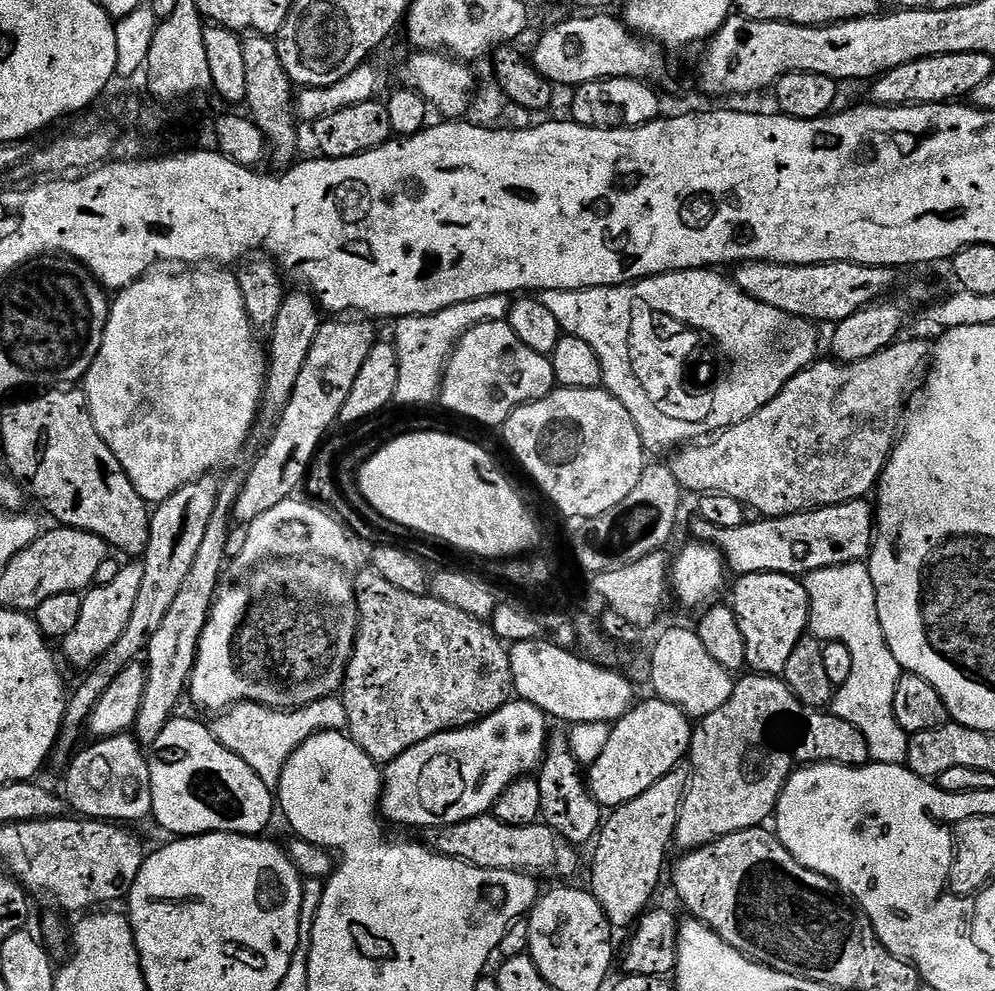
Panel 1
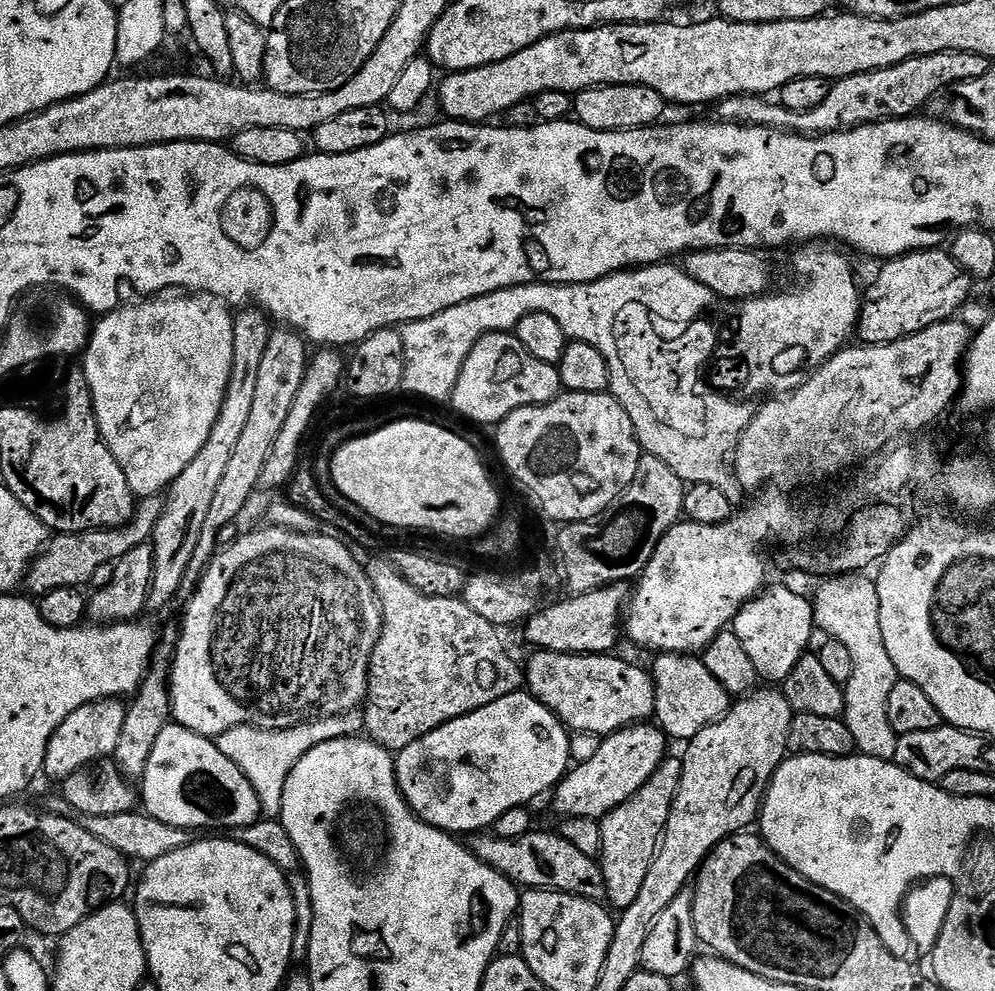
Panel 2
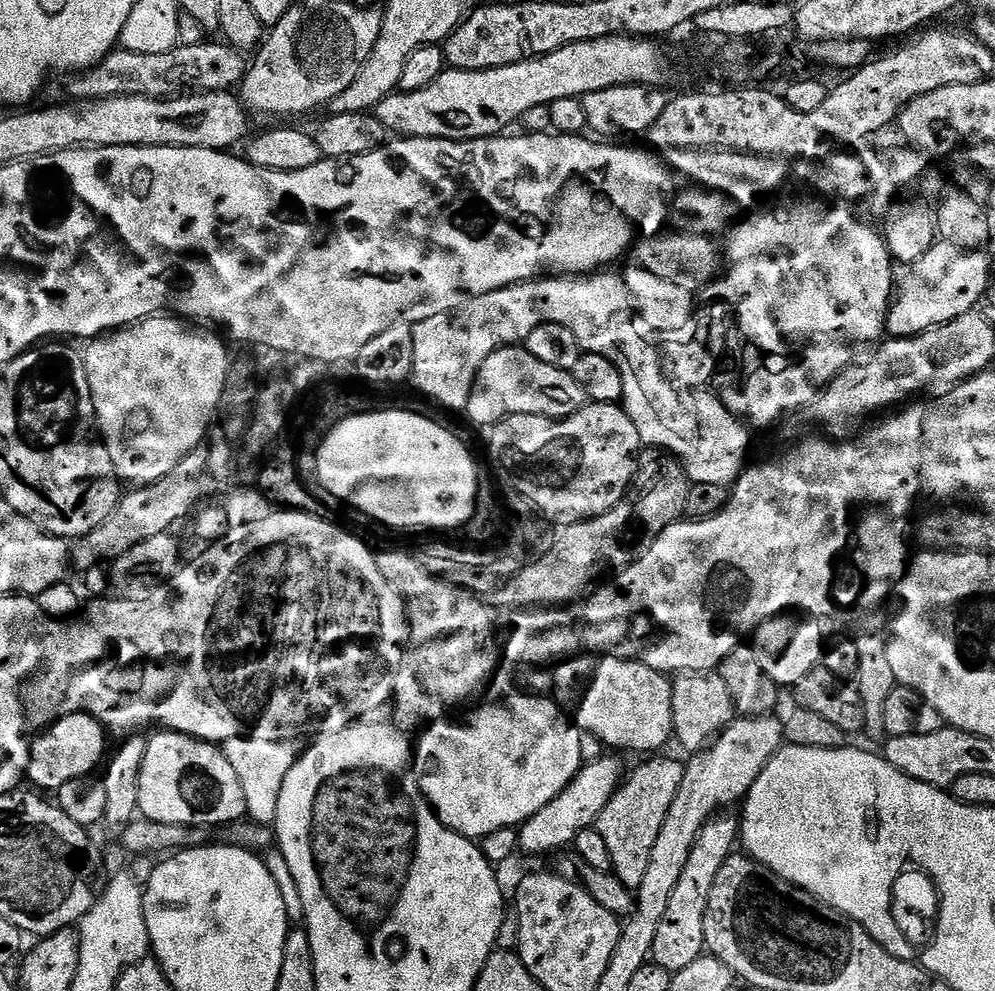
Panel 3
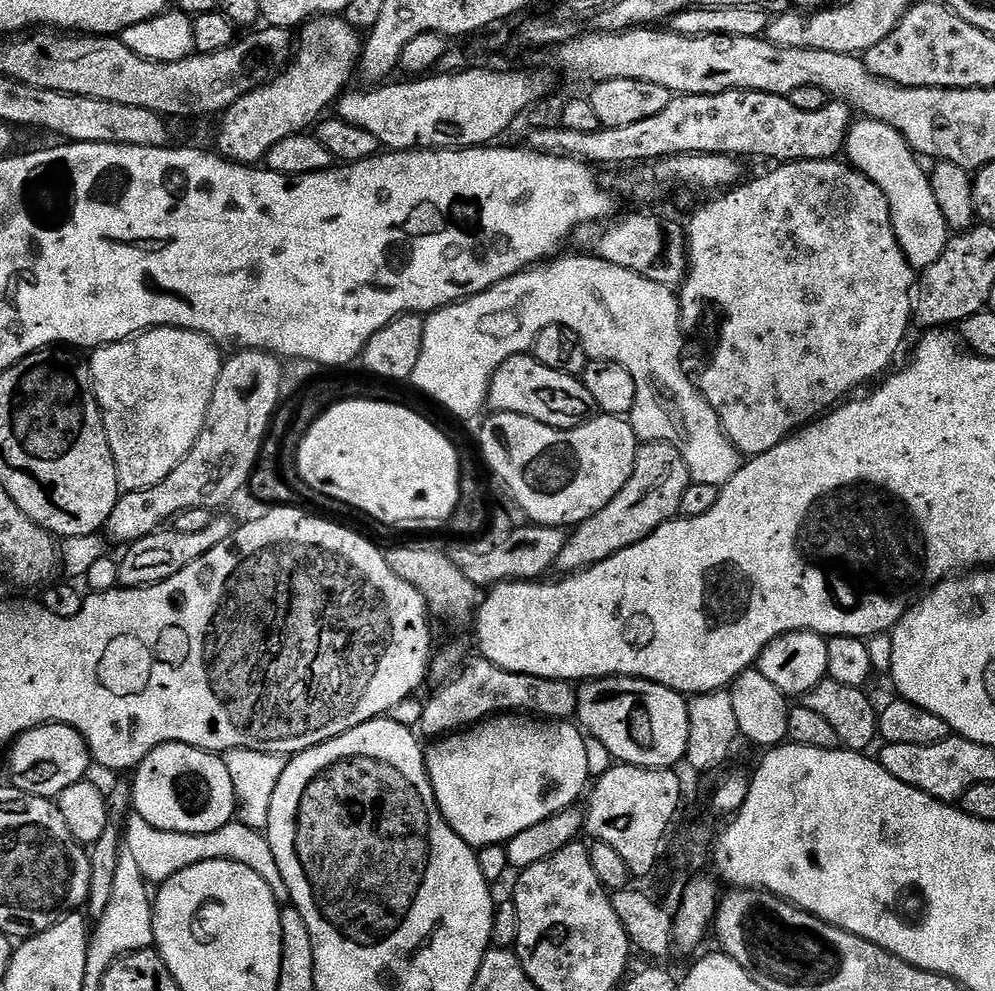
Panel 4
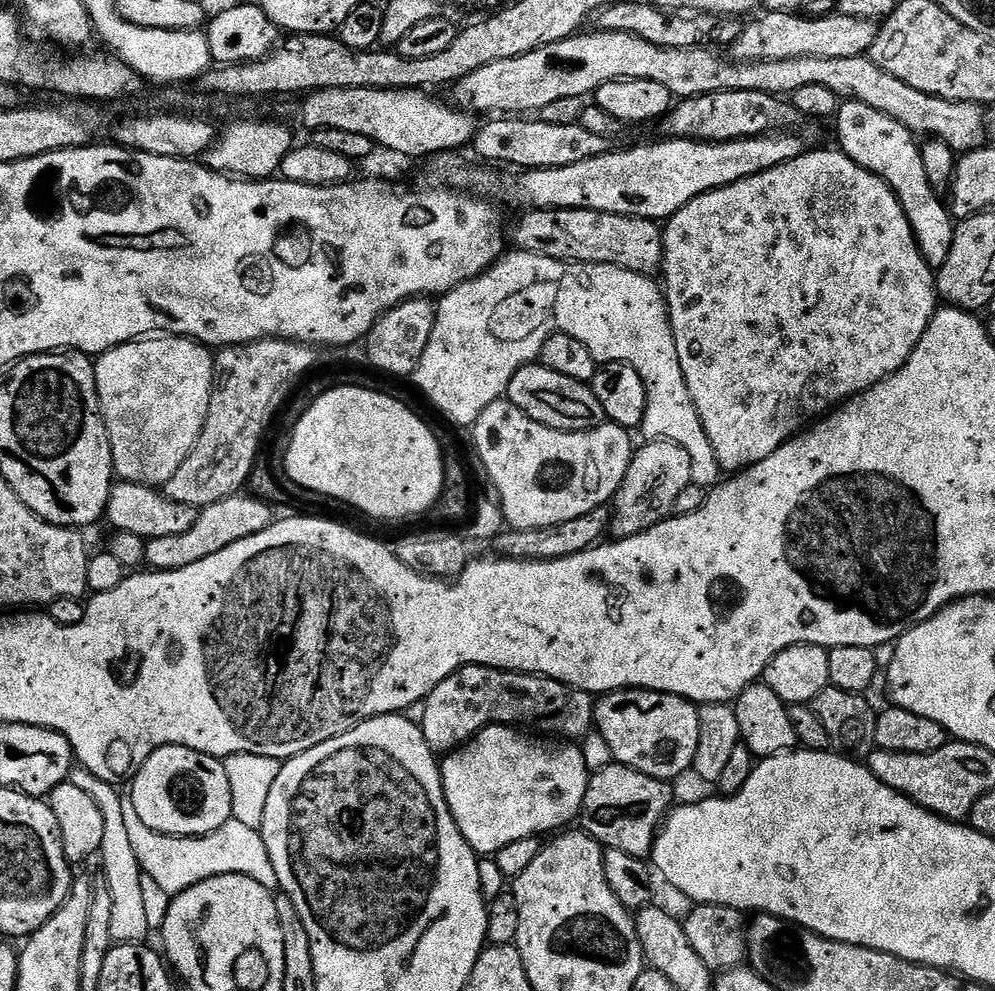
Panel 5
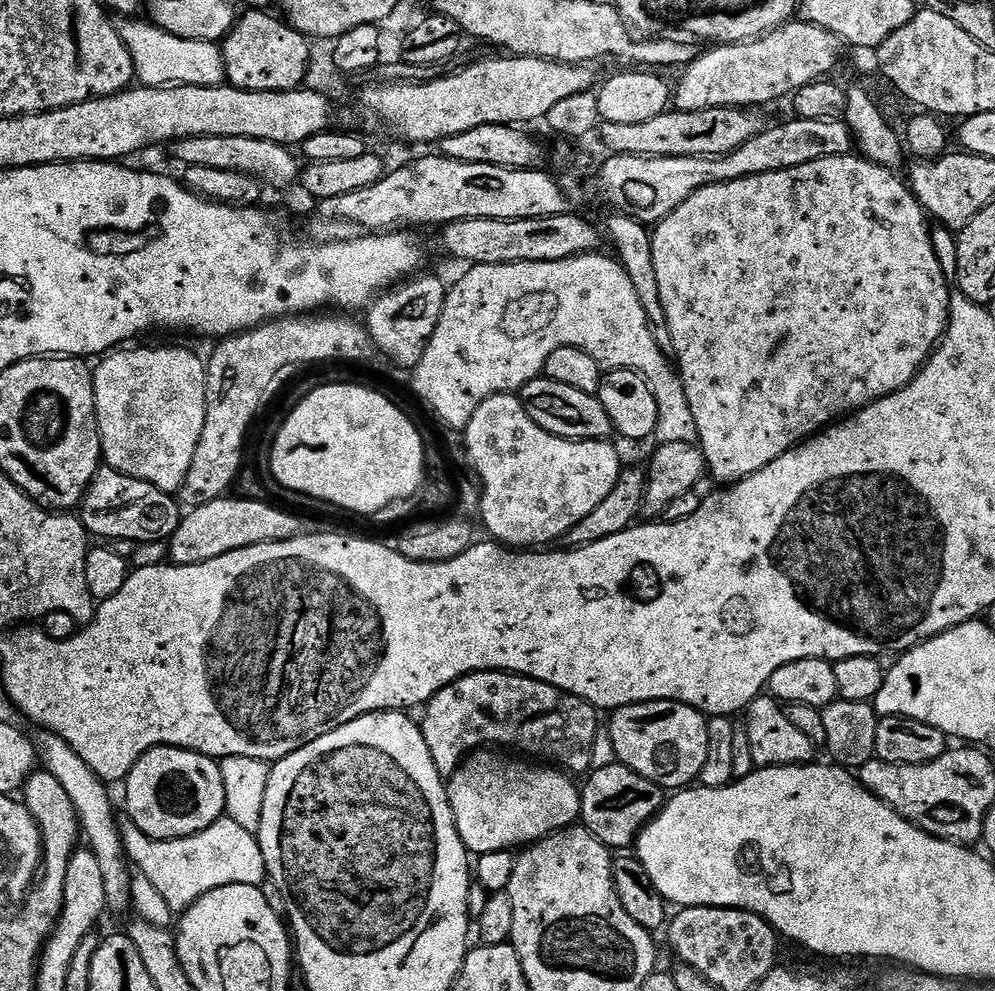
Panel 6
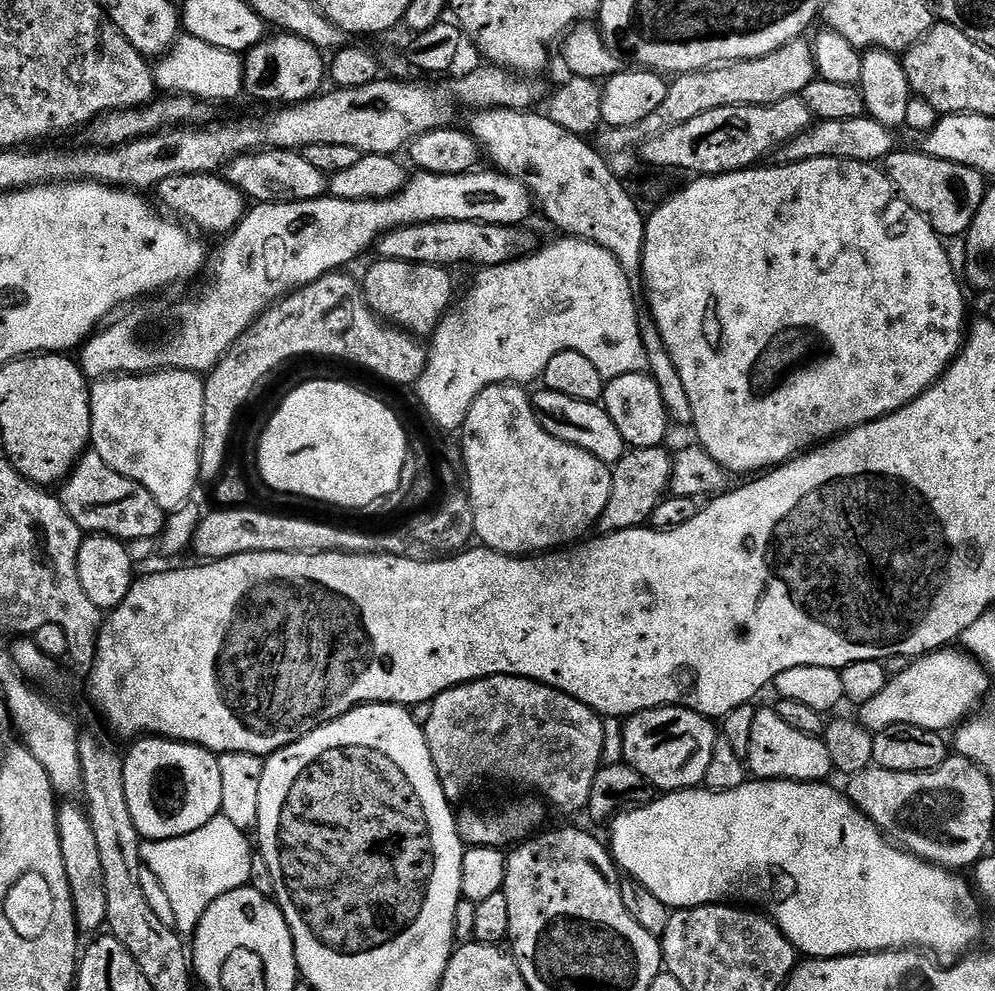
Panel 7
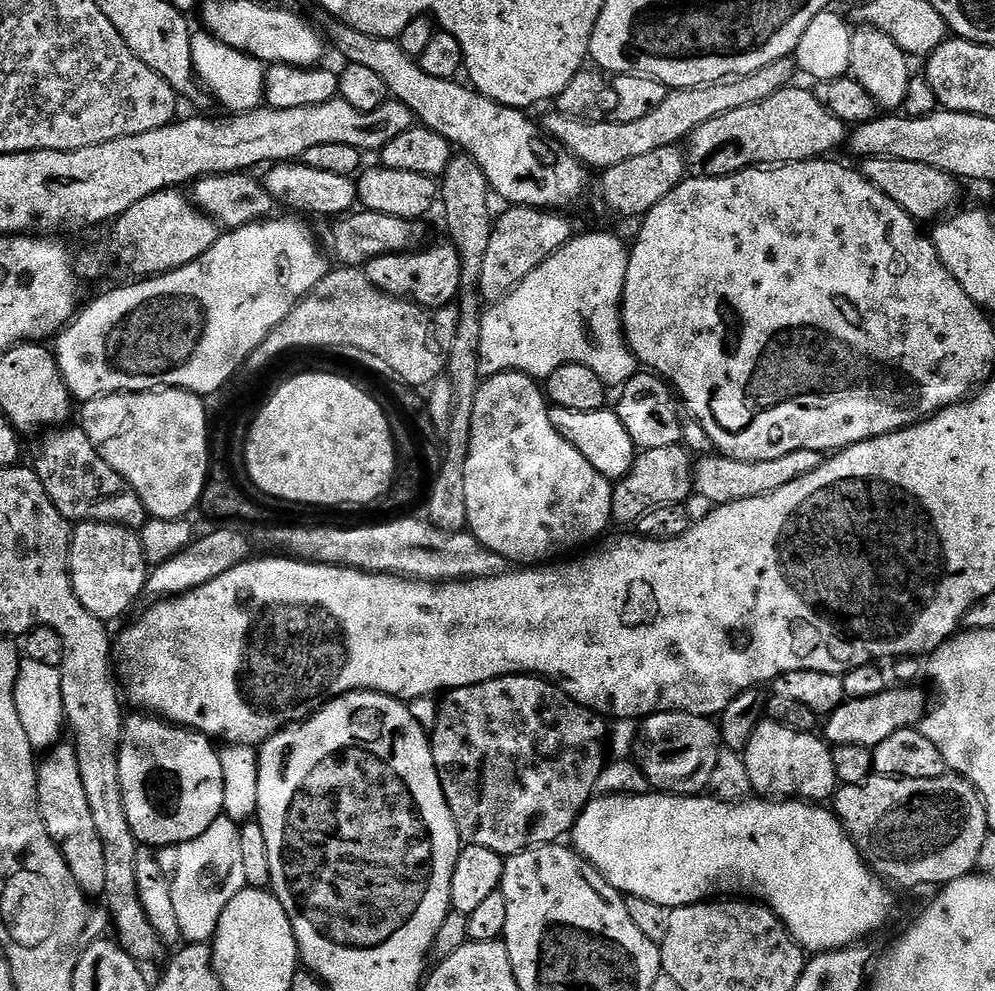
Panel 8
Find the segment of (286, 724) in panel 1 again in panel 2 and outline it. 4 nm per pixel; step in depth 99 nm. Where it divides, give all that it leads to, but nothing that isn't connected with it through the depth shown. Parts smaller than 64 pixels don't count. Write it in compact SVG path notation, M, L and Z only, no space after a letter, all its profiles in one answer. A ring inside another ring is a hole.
M360 710L343 712L337 716L323 716L306 724L293 728L251 728L248 724L239 724L222 735L215 737L218 750L250 778L250 786L258 794L260 811L265 817L279 817L282 810L282 794L286 786L286 778L290 778L290 770L302 762L302 758L311 748L322 742L345 740L348 736L359 737L364 732L364 713Z

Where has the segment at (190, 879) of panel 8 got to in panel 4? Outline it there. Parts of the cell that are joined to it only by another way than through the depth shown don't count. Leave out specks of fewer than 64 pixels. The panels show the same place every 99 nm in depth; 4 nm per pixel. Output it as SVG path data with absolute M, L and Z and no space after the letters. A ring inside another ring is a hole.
M133 810L128 814L123 843L126 845L126 851L134 854L134 859L138 862L138 870L142 870L149 885L159 886L174 874L178 874L178 870L186 870L186 866L194 866L198 862L233 860L242 866L250 866L250 870L254 870L254 874L258 874L258 878L262 878L262 882L270 886L277 904L284 906L290 901L290 890L286 890L282 870L278 870L278 861L274 859L274 850L270 850L267 835L245 824L233 822L210 834L167 832L150 826L146 818L142 818Z

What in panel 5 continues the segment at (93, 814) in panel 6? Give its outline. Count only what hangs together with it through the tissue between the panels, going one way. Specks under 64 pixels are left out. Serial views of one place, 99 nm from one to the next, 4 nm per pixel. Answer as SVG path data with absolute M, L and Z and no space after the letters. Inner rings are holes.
M79 766L73 767L70 783L78 786L85 794L94 798L98 810L102 810L102 846L98 853L98 861L104 867L102 878L110 886L110 899L114 902L110 934L116 944L138 944L147 941L148 924L156 930L163 929L166 914L172 905L172 897L140 869L138 854L134 854L134 845L130 842L130 833L126 831L126 818L122 815L122 792L115 784L102 782L102 778L94 778L90 770Z

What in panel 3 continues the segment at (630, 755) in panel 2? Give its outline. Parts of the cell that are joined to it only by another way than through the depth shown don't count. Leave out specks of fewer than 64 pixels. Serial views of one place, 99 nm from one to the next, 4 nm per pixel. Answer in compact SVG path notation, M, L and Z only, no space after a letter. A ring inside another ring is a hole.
M605 754L593 764L584 764L580 772L554 798L554 802L546 802L538 814L534 814L525 824L519 825L519 851L529 852L532 856L544 856L547 852L556 852L559 848L575 845L578 834L582 830L593 827L597 818L606 810L606 802L616 793L626 776L623 768L612 754Z

